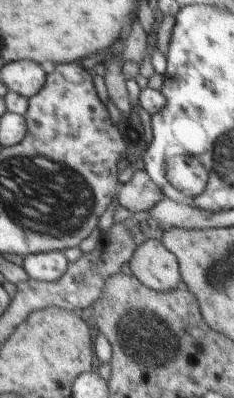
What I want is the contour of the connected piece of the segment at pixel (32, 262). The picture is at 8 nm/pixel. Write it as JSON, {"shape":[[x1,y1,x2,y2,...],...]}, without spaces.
{"shape":[[63,250,47,251,26,256,23,268,30,279,51,282,57,281,65,274,68,263]]}

